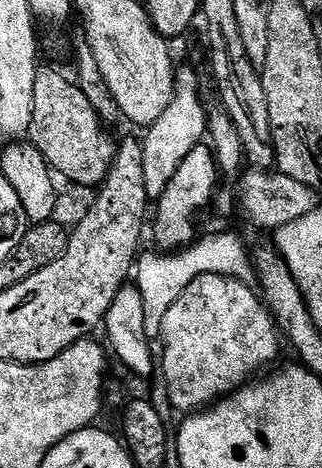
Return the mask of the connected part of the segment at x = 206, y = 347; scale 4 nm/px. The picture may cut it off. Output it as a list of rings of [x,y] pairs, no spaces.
[[[204,274],[187,284],[183,296],[179,296],[179,300],[175,300],[171,308],[167,308],[167,316],[163,316],[159,331],[159,374],[165,377],[169,402],[175,409],[185,410],[184,412],[206,409],[218,398],[245,385],[258,372],[274,365],[272,362],[276,360],[281,346],[283,347],[277,324],[269,312],[269,307],[259,297],[258,291],[252,285],[245,285],[249,284],[240,278]]]

